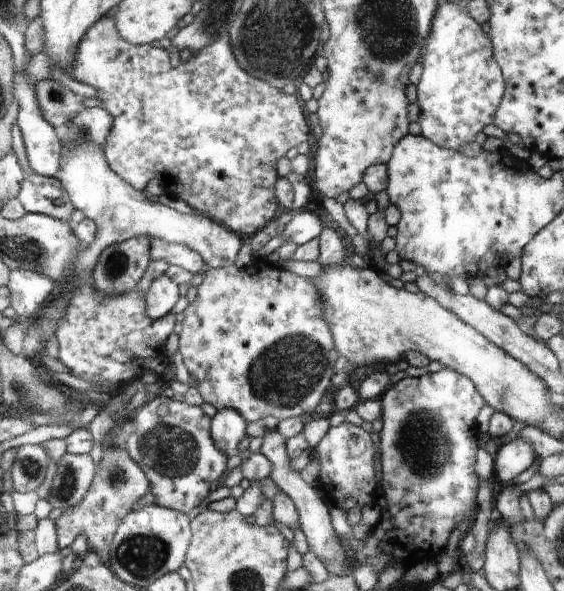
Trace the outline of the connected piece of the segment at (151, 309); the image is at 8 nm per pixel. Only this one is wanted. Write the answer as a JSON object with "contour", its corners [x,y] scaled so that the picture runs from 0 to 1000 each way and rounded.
{"contour":[[[289,464],[268,479],[255,504],[262,535],[271,543],[278,543],[293,536],[296,530],[303,530],[307,516],[317,506],[317,492],[314,492],[314,482],[294,464]]]}

